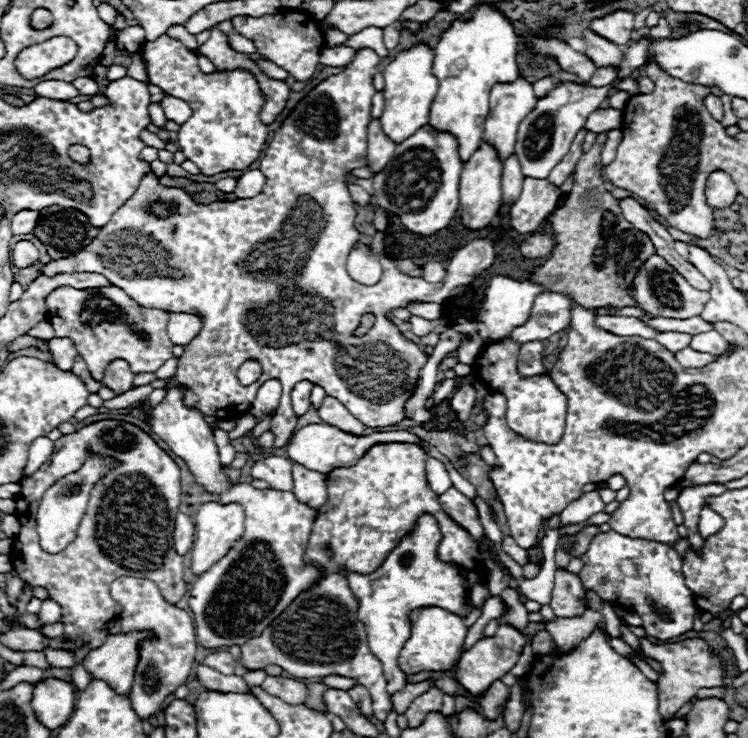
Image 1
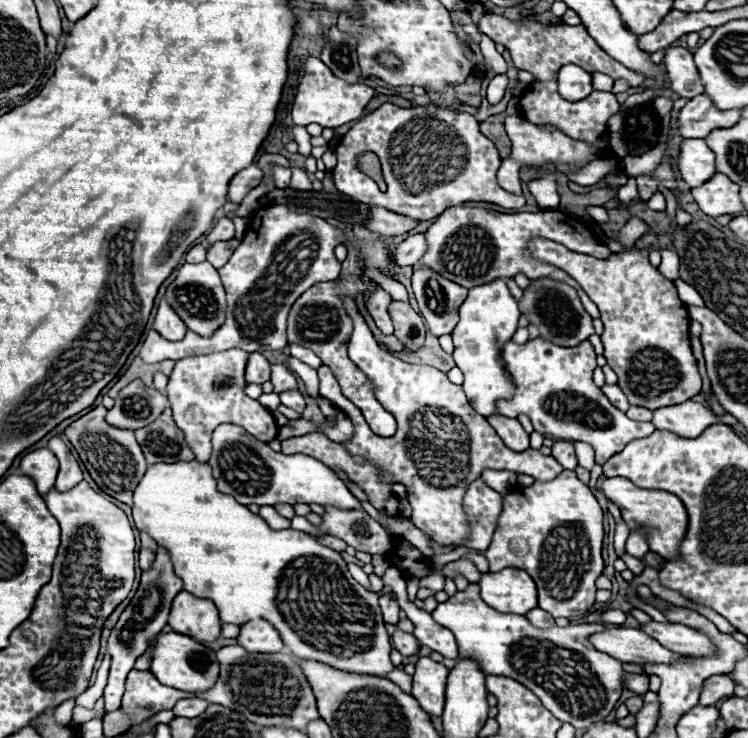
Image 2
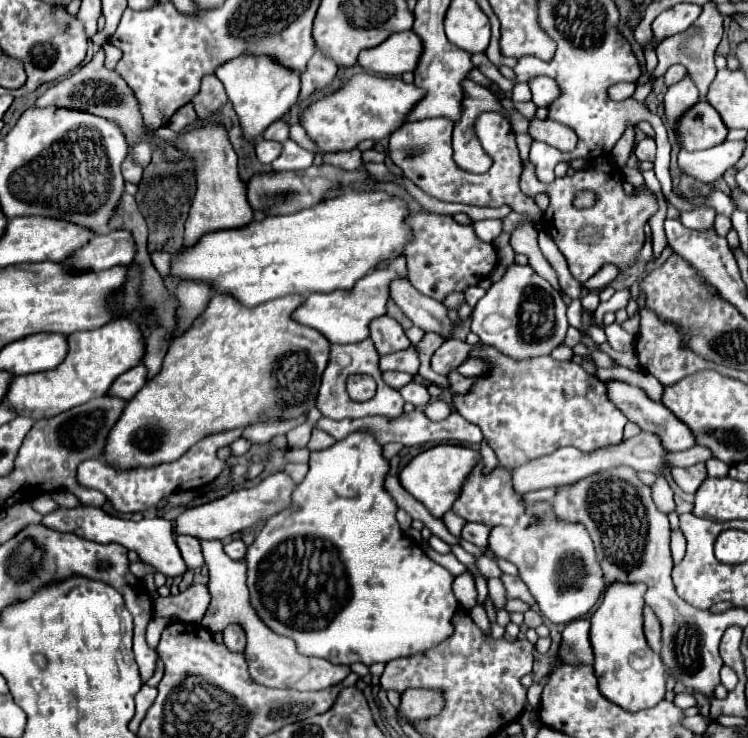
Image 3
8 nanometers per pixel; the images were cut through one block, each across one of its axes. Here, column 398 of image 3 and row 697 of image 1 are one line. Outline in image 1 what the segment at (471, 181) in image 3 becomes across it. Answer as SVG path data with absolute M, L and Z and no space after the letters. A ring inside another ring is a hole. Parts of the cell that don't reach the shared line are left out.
M132 576L118 578L112 582L112 598L122 606L120 626L124 634L132 630L152 630L156 634L154 640L144 640L138 648L134 684L128 694L134 712L142 720L148 720L150 716L156 716L158 712L164 710L162 708L164 700L170 694L174 694L178 686L188 682L190 670L194 668L196 662L196 646L198 646L194 622L186 610L168 604L152 580Z

